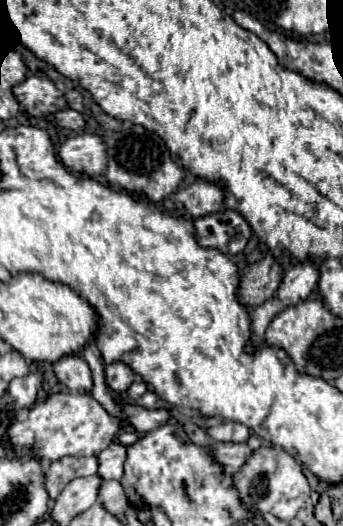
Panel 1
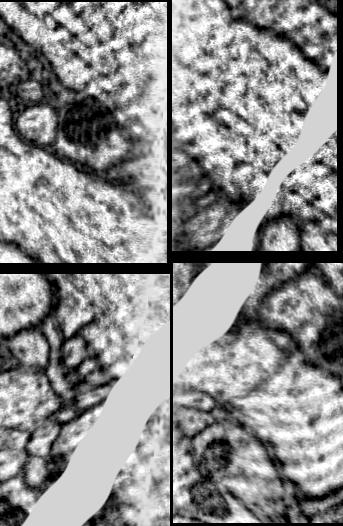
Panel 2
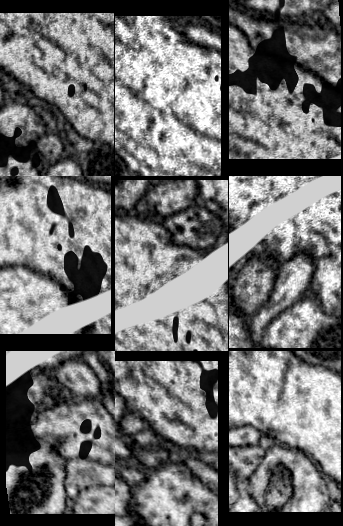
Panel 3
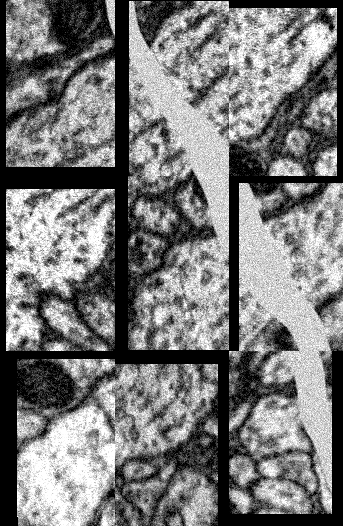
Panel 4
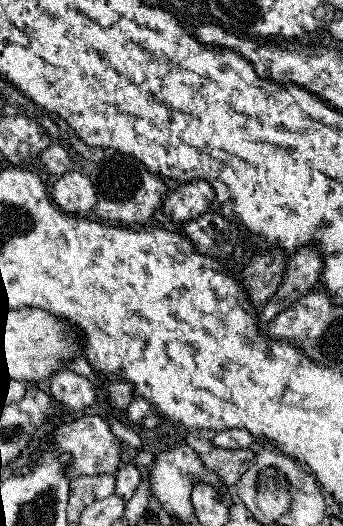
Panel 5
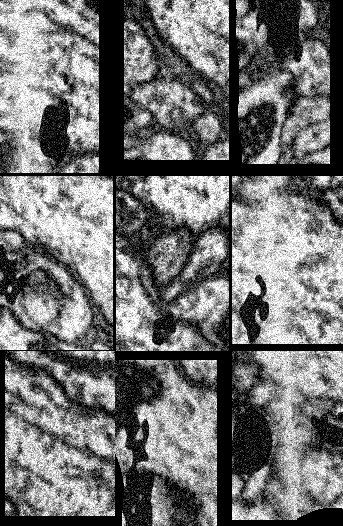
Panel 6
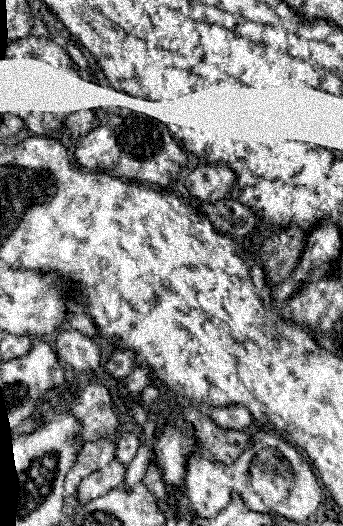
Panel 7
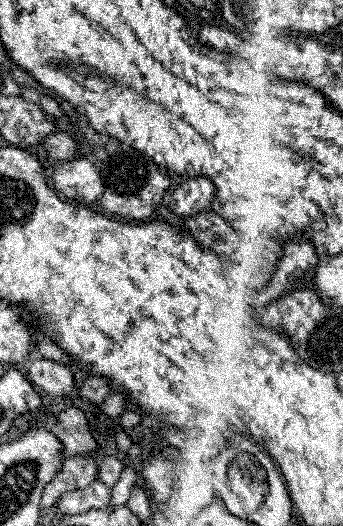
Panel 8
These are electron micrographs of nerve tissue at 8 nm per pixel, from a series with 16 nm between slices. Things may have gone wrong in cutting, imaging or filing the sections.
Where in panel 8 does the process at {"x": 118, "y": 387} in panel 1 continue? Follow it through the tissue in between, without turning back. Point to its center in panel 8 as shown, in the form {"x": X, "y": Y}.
{"x": 96, "y": 390}

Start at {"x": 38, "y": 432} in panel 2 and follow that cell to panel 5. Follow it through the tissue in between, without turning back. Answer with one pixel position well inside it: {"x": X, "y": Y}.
{"x": 129, "y": 477}

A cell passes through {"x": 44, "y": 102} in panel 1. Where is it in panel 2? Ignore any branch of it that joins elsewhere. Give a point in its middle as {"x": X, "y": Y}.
{"x": 4, "y": 69}

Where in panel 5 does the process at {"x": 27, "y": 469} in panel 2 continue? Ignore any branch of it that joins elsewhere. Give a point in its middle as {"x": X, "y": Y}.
{"x": 136, "y": 508}

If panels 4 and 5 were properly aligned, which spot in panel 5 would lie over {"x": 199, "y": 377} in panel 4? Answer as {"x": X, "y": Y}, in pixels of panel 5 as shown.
{"x": 145, "y": 358}

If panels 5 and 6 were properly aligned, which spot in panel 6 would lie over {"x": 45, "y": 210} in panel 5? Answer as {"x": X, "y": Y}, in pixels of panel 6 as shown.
{"x": 171, "y": 376}

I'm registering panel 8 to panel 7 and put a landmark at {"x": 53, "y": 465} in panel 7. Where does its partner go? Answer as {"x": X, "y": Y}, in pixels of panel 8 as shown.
{"x": 30, "y": 475}

